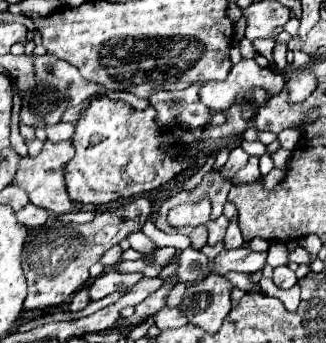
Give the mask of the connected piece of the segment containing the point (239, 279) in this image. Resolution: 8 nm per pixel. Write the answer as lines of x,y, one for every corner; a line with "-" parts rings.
230,271
225,277
231,281
234,287
237,287
245,292
260,291
259,284
253,283
250,279
250,274
248,273

